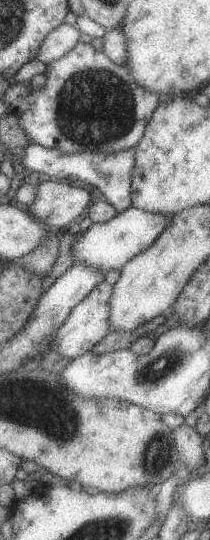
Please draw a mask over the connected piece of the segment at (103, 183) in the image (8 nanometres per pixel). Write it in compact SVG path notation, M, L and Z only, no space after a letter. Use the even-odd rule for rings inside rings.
M33 143L32 145L27 145L21 147L18 151L22 158L22 163L27 168L27 176L32 179L47 178L67 178L67 180L81 180L85 182L88 186L95 186L98 191L103 194L103 198L107 199L115 208L118 213L123 212L132 205L131 191L132 191L132 172L136 166L136 149L127 149L122 151L117 151L114 153L98 153L98 152L84 152L77 154L67 154L62 153L59 149L47 148L41 145Z

